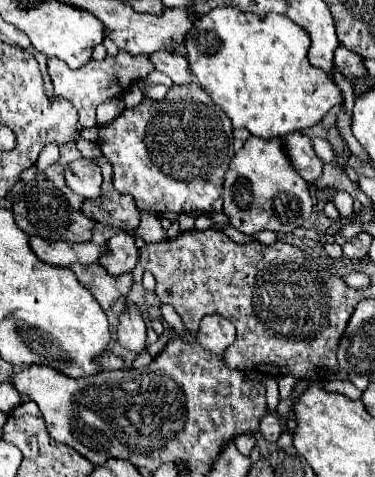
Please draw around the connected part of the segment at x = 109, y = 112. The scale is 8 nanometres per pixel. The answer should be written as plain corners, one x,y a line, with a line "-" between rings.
123,95
115,97
115,101
107,101
107,103
99,105
99,109
97,109
97,123
109,123
109,121
113,121
115,117
121,115
123,109
125,109

